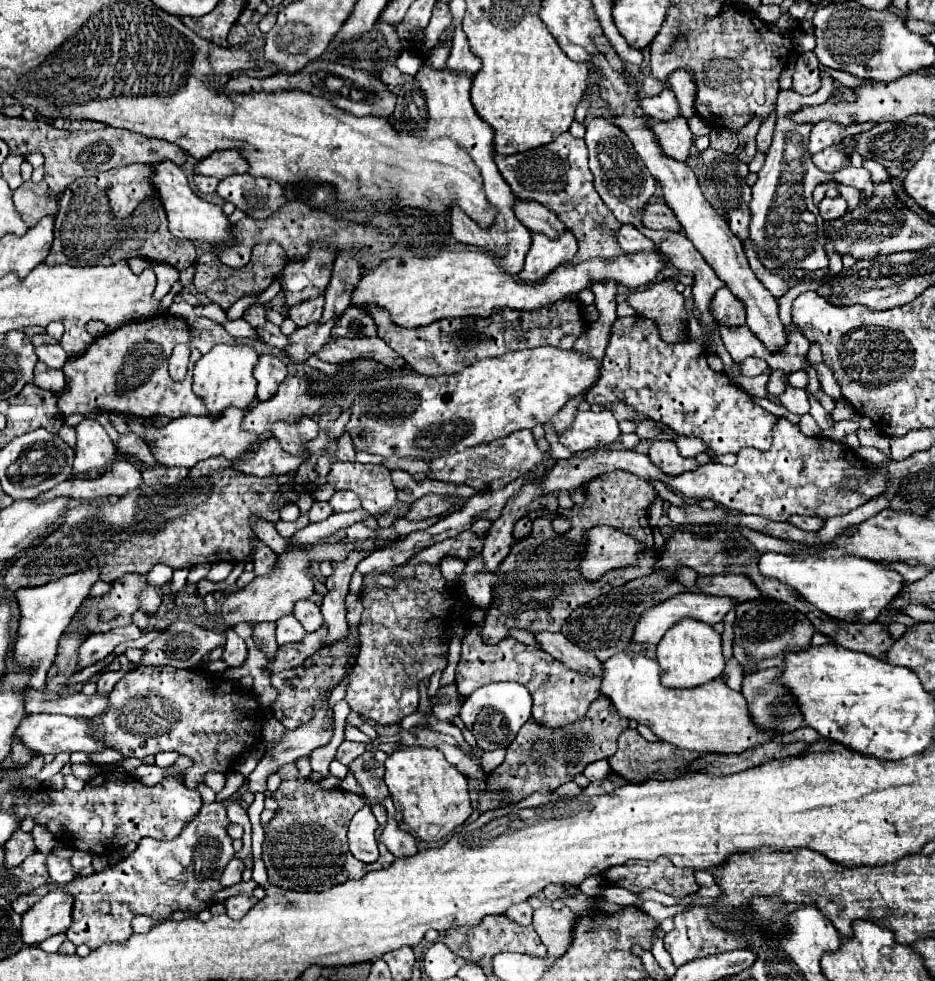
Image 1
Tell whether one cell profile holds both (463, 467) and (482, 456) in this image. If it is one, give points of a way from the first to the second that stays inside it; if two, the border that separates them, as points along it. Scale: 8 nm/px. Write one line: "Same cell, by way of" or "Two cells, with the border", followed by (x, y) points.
Same cell, by way of (471, 463)

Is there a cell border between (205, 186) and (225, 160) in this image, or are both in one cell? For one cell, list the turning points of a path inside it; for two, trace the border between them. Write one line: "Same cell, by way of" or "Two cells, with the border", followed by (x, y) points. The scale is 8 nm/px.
Two cells, with the border (196, 173), (204, 174), (205, 176), (215, 177), (218, 178), (220, 181)

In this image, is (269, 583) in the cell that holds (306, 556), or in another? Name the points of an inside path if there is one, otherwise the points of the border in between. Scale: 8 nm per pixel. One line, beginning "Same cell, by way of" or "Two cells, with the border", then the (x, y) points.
Same cell, by way of (290, 570)

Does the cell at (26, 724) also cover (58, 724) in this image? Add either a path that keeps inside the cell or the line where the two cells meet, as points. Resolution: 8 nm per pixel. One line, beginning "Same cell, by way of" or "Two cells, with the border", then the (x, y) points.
Same cell, by way of (41, 725)

